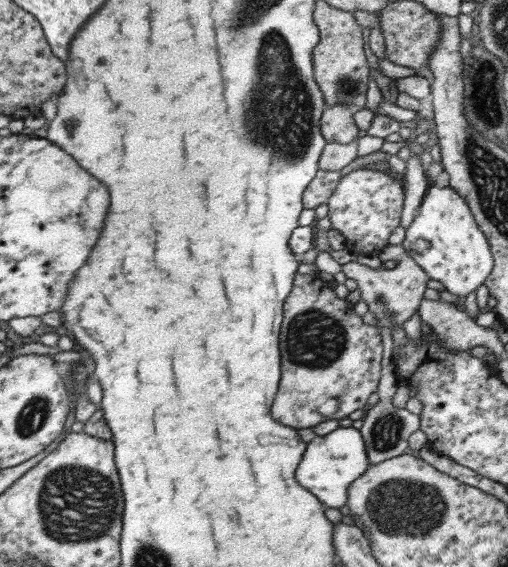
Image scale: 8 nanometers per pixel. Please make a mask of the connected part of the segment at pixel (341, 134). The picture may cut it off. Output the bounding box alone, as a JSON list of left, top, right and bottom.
[319,104,358,145]

